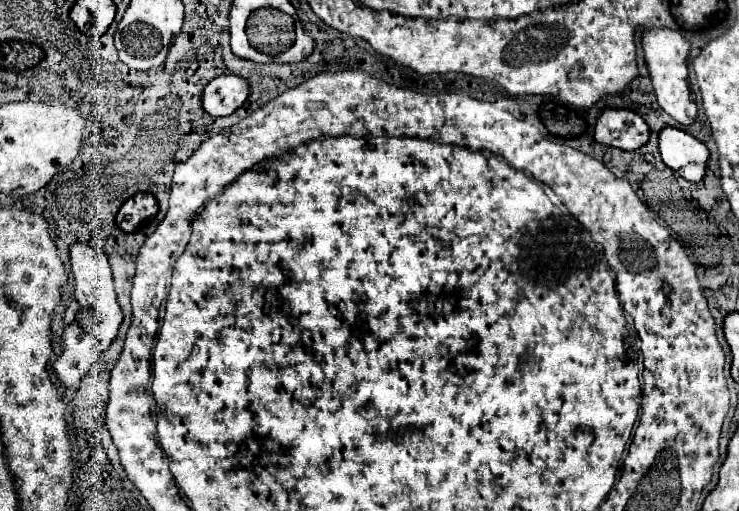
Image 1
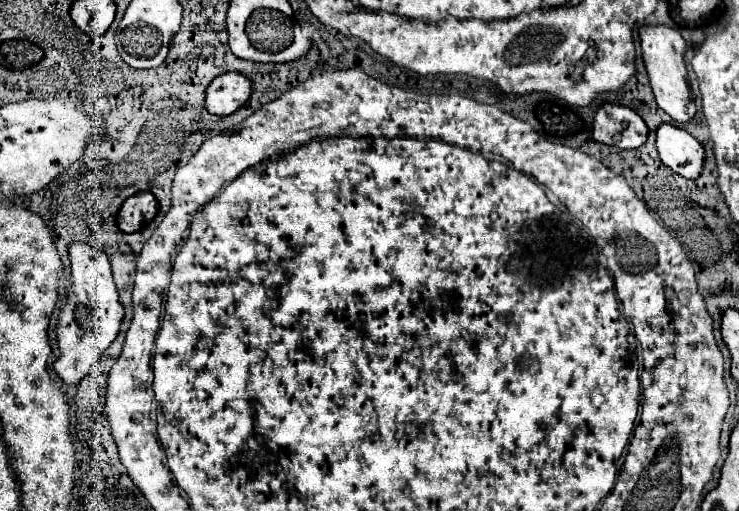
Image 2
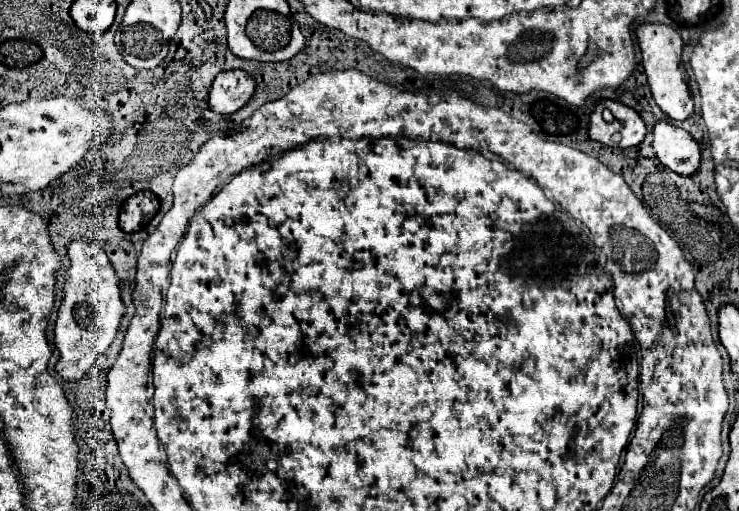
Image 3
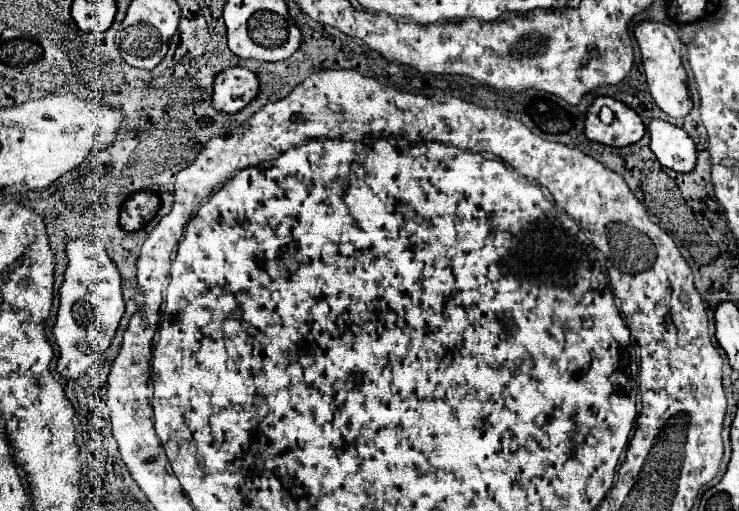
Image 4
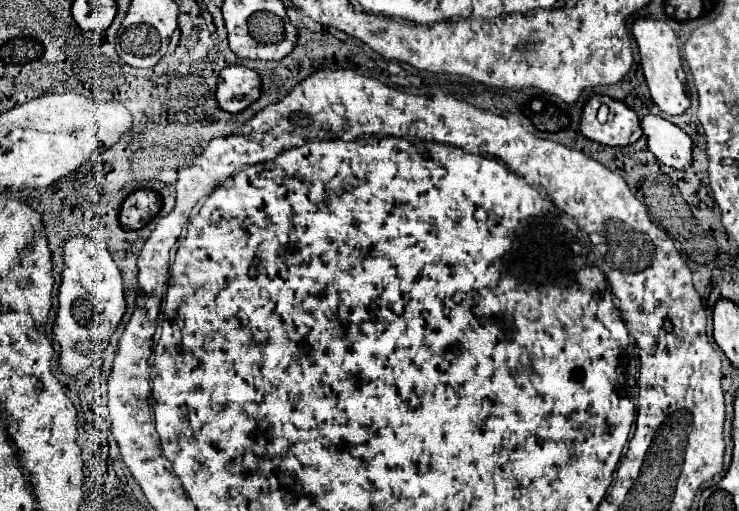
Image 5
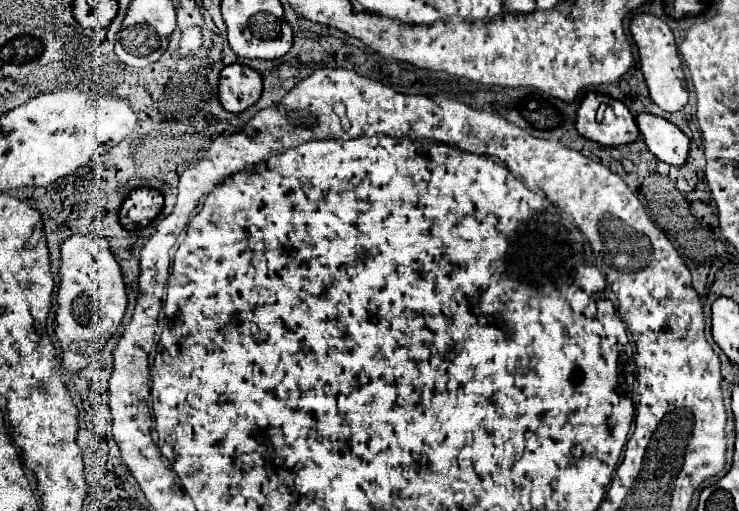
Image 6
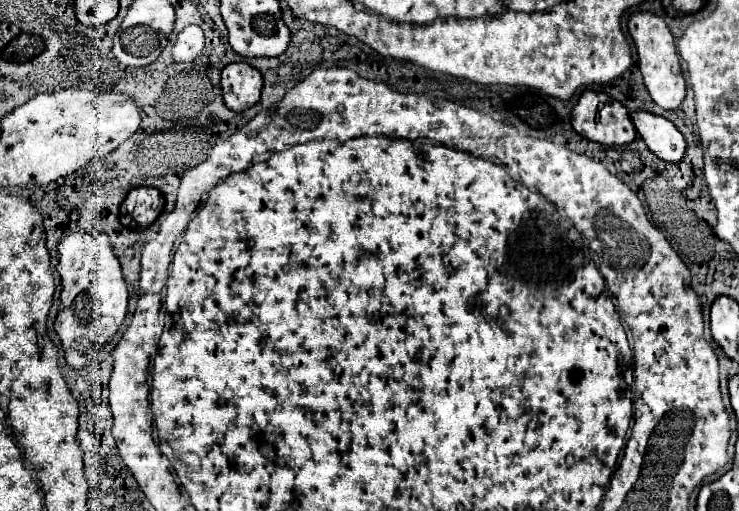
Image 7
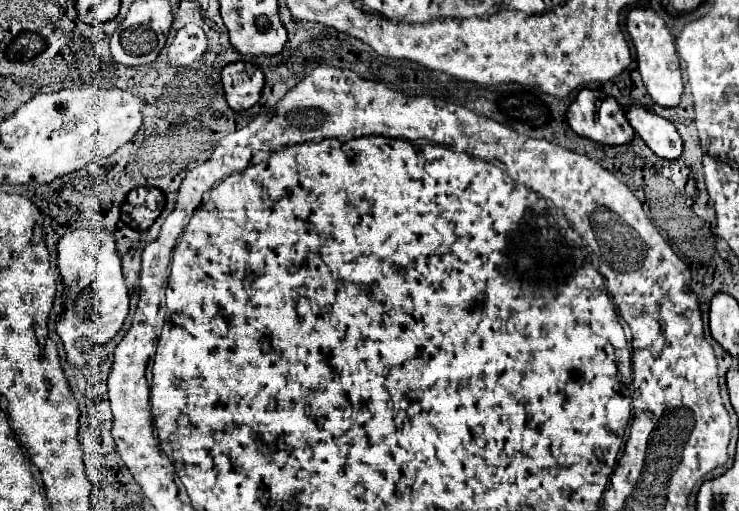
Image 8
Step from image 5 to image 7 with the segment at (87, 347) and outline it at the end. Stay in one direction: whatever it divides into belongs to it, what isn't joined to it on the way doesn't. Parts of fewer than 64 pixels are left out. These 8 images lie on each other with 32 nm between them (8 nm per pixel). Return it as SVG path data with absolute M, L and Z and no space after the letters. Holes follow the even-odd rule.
M72 232L60 240L58 252L56 268L62 276L62 310L58 312L54 328L62 340L66 364L82 368L96 358L96 352L102 350L122 326L128 312L128 290L108 234Z

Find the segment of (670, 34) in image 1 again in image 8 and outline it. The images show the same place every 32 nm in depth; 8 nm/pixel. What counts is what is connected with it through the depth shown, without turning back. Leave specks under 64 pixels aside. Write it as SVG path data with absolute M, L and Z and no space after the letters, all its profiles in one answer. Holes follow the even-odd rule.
M632 8L626 16L626 30L634 42L638 54L638 70L648 94L660 106L676 106L682 96L682 74L680 60L674 48L674 38L664 26L664 20L652 8Z

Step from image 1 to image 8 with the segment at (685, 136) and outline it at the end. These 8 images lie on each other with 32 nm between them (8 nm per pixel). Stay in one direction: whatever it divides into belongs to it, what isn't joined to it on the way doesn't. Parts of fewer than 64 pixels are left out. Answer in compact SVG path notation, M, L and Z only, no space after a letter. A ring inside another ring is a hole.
M632 104L626 108L626 118L634 132L652 148L654 154L660 158L678 158L682 154L682 140L672 122L660 118L652 110Z

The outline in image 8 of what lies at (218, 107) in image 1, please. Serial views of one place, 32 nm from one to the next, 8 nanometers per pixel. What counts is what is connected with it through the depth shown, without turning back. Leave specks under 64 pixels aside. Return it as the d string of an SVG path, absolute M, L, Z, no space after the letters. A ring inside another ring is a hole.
M232 62L222 70L222 86L234 110L248 110L262 96L264 72L252 62Z

